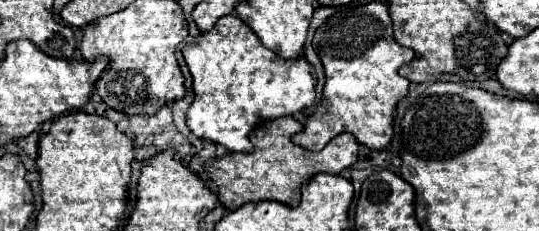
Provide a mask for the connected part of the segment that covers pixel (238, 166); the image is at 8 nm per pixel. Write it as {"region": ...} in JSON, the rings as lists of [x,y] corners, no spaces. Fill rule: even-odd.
{"region":[[[282,116],[276,120],[268,120],[258,124],[252,134],[250,142],[254,150],[250,154],[226,154],[224,158],[216,158],[204,164],[210,180],[216,184],[218,200],[224,208],[236,210],[246,202],[260,202],[260,200],[276,200],[290,208],[300,204],[300,186],[310,180],[312,176],[326,172],[326,174],[340,174],[358,160],[358,140],[350,134],[338,134],[332,138],[324,150],[310,152],[302,146],[292,144],[292,134],[300,132],[302,124],[292,116]]]}

